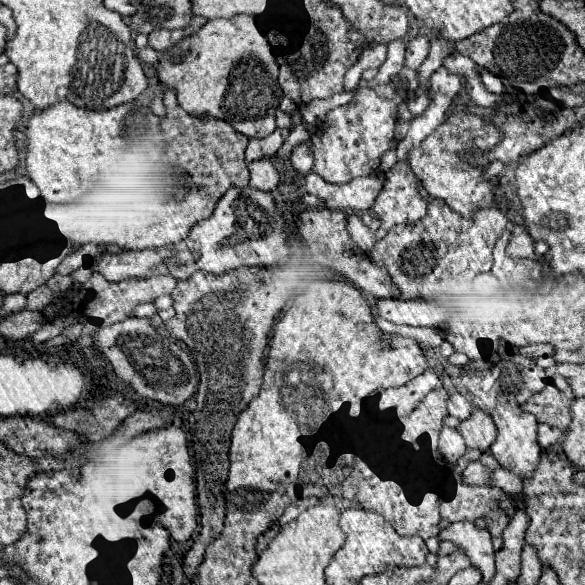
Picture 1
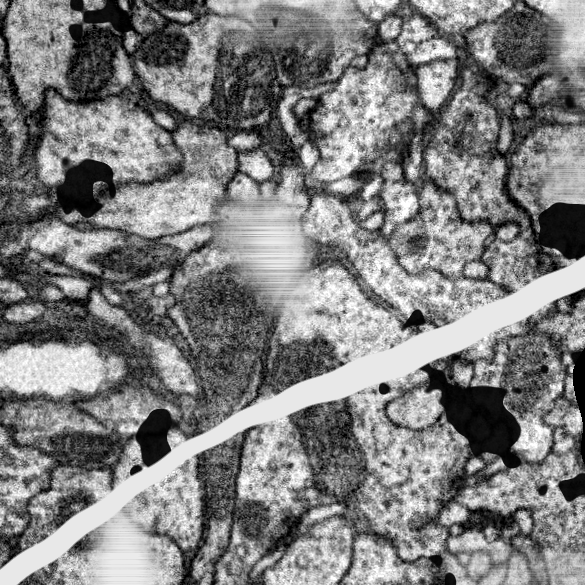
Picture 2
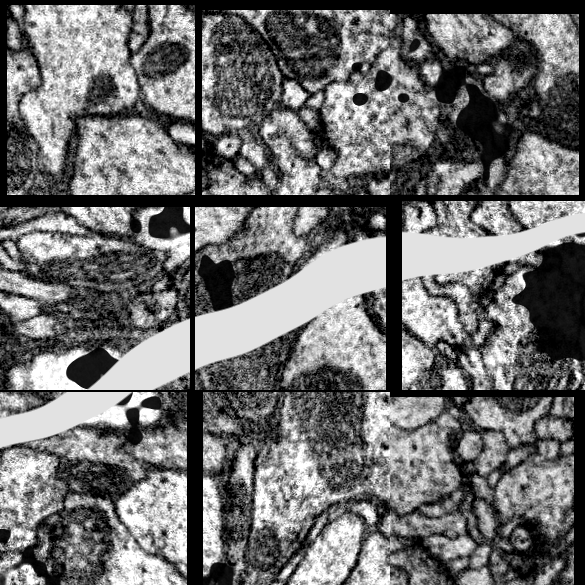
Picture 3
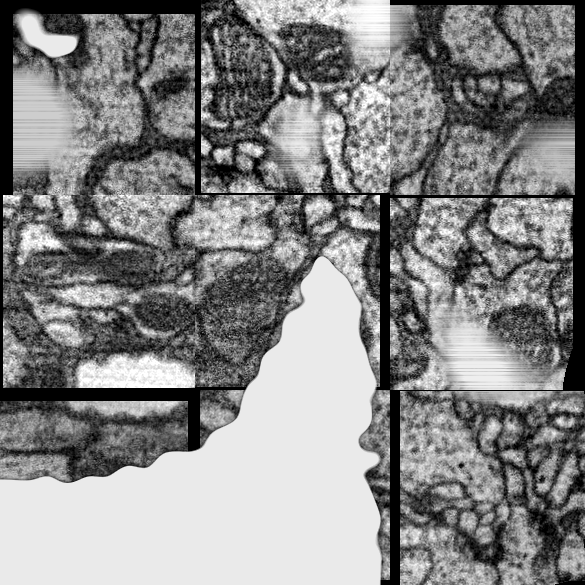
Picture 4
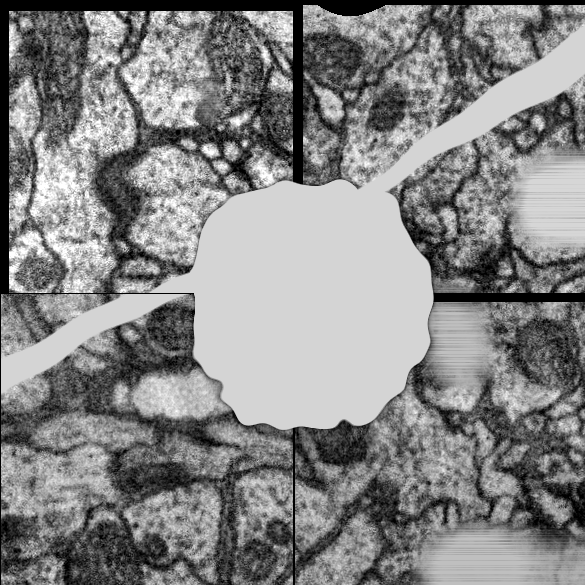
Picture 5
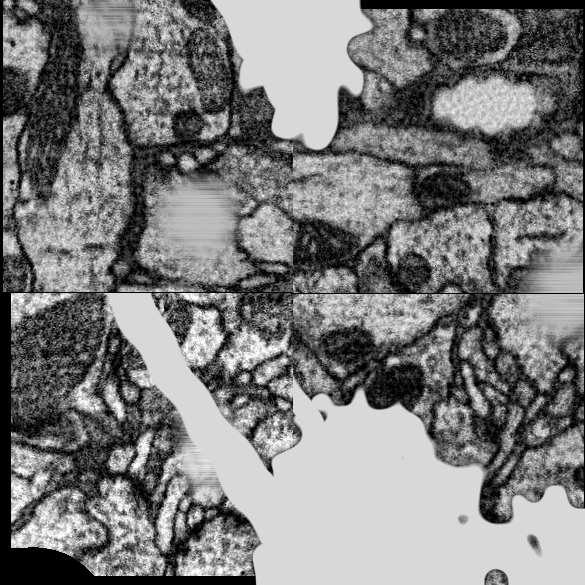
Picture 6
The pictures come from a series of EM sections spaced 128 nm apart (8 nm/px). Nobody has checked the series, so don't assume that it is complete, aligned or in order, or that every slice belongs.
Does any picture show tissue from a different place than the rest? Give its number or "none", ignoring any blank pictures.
none

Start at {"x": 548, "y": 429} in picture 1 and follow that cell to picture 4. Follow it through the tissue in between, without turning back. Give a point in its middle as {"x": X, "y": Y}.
{"x": 565, "y": 422}

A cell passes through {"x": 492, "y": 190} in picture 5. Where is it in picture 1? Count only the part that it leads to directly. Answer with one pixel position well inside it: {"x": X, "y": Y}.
{"x": 441, "y": 255}

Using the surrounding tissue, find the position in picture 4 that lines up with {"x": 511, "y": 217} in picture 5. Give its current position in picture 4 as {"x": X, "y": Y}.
{"x": 480, "y": 203}

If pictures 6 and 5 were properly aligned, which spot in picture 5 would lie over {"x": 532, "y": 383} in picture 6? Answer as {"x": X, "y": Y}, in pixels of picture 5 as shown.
{"x": 540, "y": 117}

